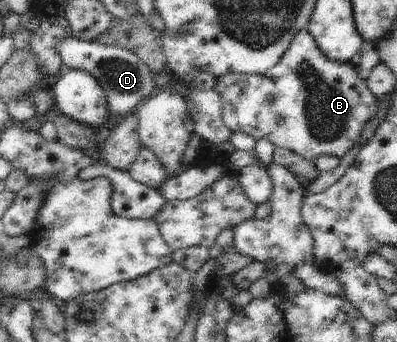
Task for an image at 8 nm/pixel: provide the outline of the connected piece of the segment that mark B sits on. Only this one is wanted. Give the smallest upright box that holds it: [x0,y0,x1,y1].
[215,28,379,162]

